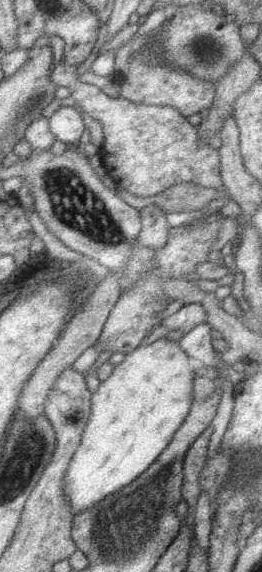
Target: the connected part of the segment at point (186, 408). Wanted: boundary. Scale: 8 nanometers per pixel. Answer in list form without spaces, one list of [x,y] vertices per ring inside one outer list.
[[[160,337],[150,345],[140,345],[138,349],[130,351],[118,363],[118,367],[114,367],[112,375],[106,381],[100,381],[100,387],[90,397],[92,413],[88,425],[82,431],[80,447],[72,455],[68,471],[64,475],[64,493],[74,517],[98,503],[104,495],[114,493],[122,485],[138,479],[138,475],[142,475],[142,471],[146,471],[154,463],[154,459],[158,459],[158,455],[172,441],[174,433],[192,409],[192,381],[196,379],[196,375],[198,373],[188,365],[188,355],[182,351],[180,343]]]

